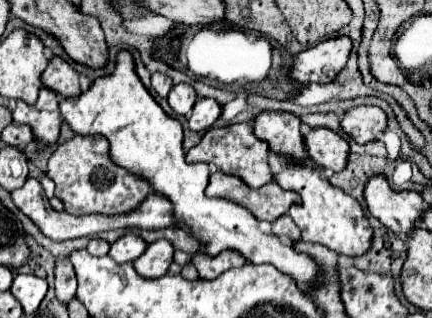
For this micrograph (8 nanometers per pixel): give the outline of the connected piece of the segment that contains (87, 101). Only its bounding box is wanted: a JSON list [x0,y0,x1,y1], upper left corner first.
[59,49,319,291]

